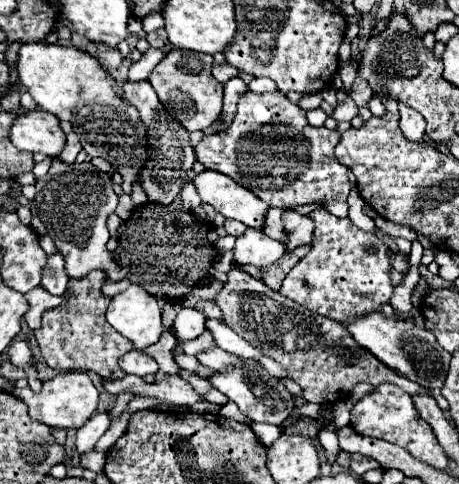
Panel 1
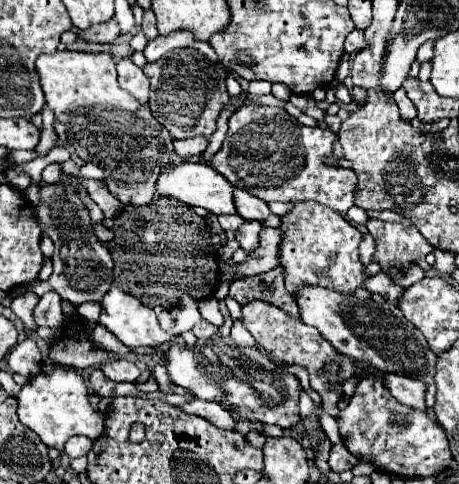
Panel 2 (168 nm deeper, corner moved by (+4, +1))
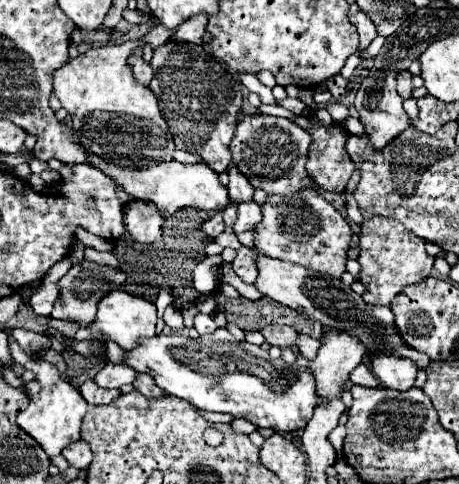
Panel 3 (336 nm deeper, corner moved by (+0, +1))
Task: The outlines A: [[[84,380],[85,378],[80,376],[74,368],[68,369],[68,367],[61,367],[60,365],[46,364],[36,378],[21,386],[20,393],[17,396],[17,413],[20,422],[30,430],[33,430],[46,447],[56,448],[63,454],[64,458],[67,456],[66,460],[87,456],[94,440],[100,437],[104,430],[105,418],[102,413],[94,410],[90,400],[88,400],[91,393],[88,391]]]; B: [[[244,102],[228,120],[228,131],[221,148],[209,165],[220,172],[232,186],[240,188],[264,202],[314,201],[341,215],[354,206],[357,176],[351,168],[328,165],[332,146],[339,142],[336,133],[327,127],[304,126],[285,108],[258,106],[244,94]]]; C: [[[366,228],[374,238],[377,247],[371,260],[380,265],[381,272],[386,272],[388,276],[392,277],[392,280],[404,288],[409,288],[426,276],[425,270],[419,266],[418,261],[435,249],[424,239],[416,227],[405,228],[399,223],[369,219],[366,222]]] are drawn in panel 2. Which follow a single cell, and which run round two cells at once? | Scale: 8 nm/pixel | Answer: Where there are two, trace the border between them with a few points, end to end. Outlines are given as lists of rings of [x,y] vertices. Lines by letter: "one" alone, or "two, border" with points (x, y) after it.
A: two, border (93, 440), (83, 434), (72, 435), (65, 442), (63, 453)
B: one
C: one

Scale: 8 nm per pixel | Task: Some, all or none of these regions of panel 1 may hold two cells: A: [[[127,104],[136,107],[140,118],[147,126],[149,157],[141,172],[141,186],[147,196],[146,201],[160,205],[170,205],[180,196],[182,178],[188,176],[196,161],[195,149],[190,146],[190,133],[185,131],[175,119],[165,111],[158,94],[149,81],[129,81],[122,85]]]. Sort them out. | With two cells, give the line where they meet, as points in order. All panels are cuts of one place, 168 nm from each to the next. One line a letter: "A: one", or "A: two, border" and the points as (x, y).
A: one

